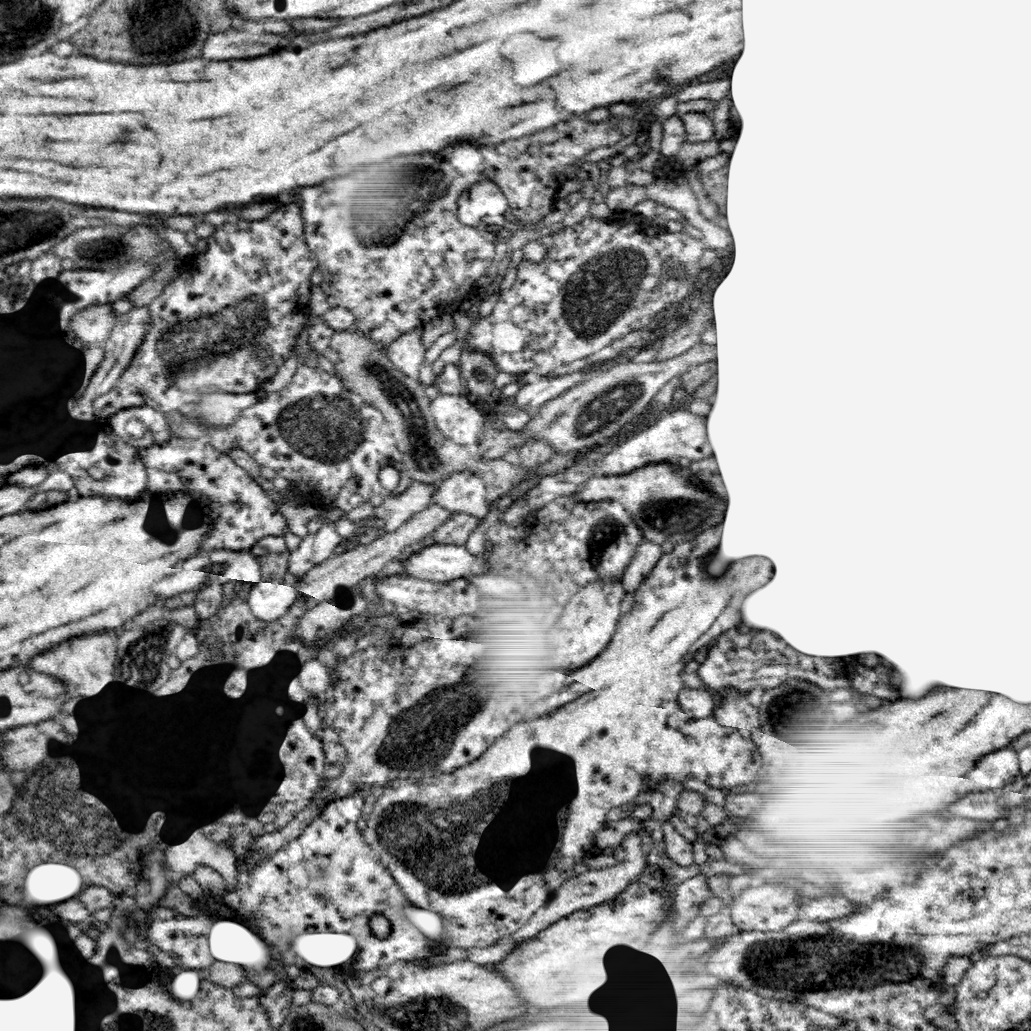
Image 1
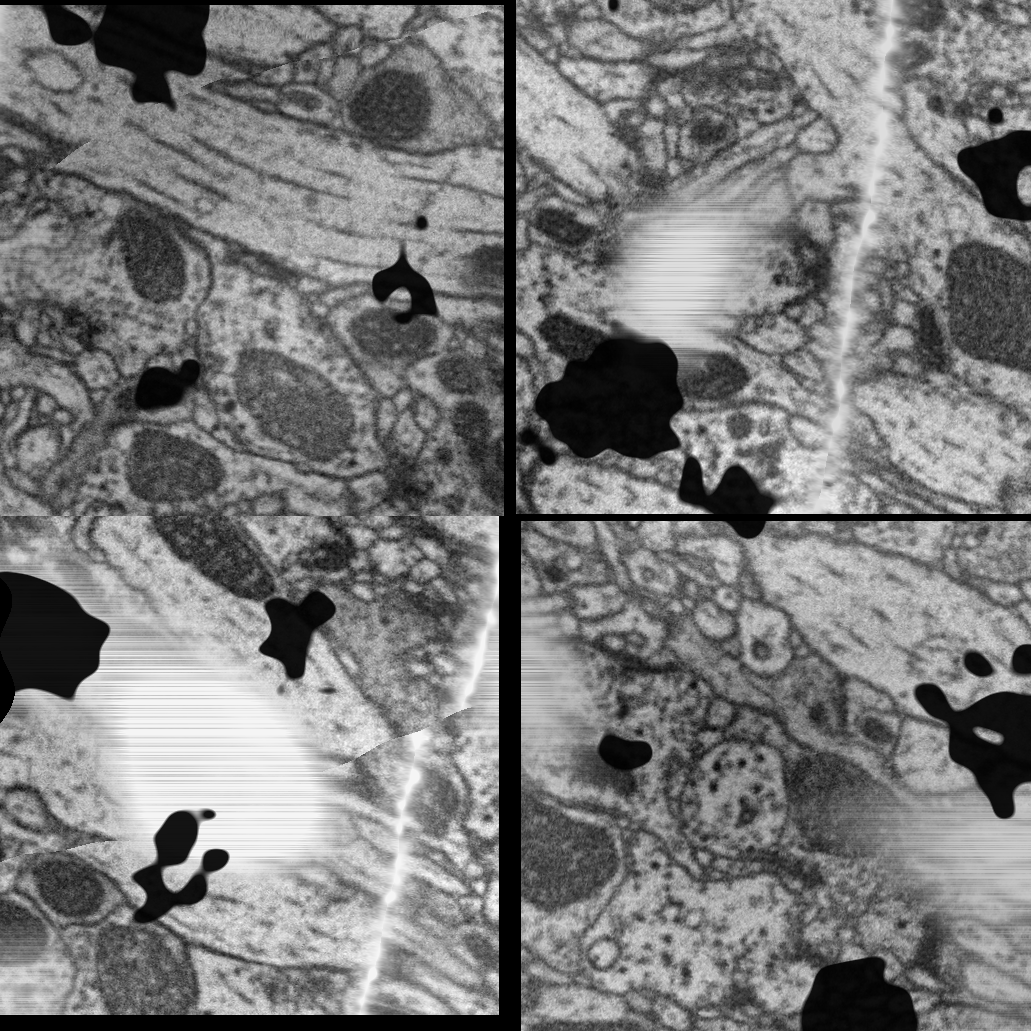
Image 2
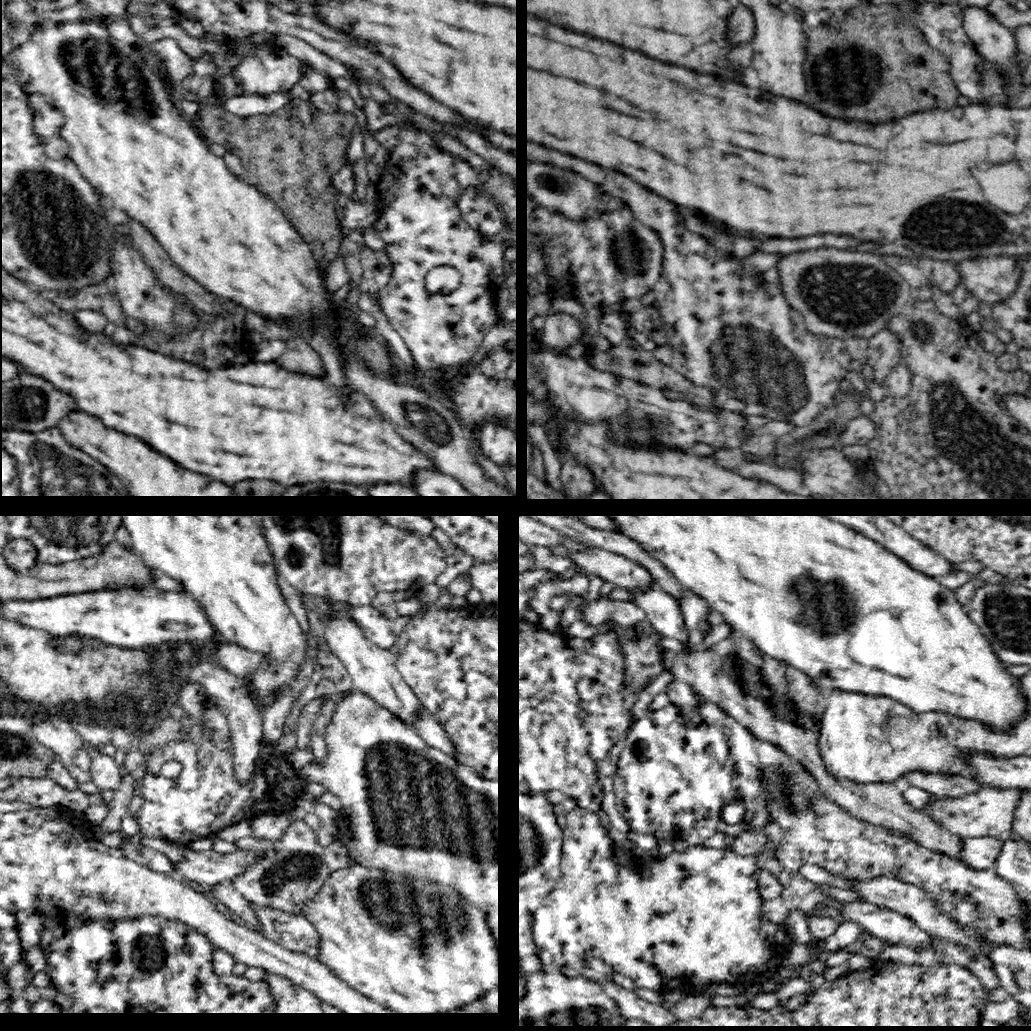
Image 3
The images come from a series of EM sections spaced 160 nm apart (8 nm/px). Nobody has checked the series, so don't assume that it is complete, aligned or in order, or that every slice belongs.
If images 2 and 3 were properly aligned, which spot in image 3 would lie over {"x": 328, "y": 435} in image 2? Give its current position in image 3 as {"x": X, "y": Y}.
{"x": 796, "y": 396}

